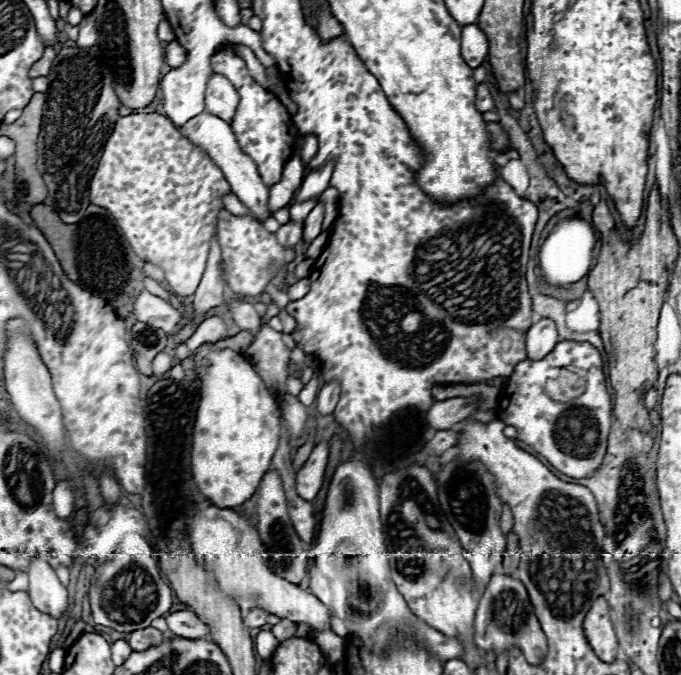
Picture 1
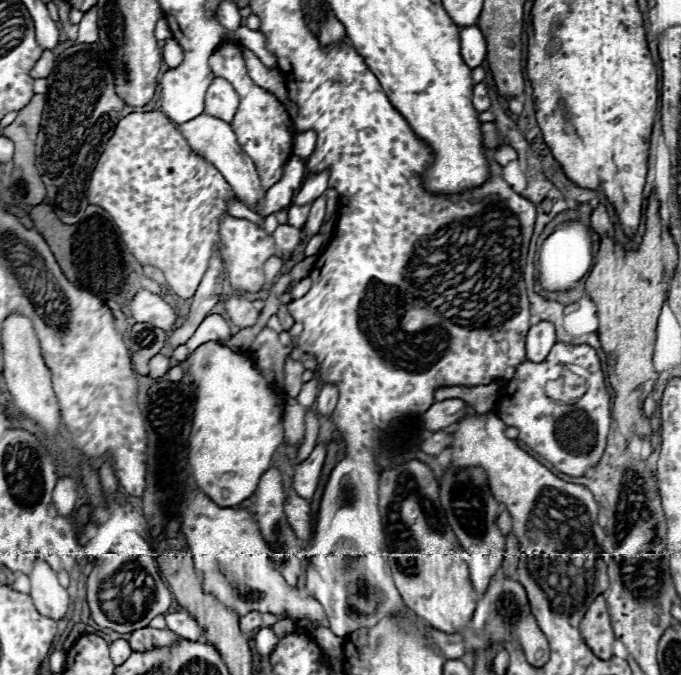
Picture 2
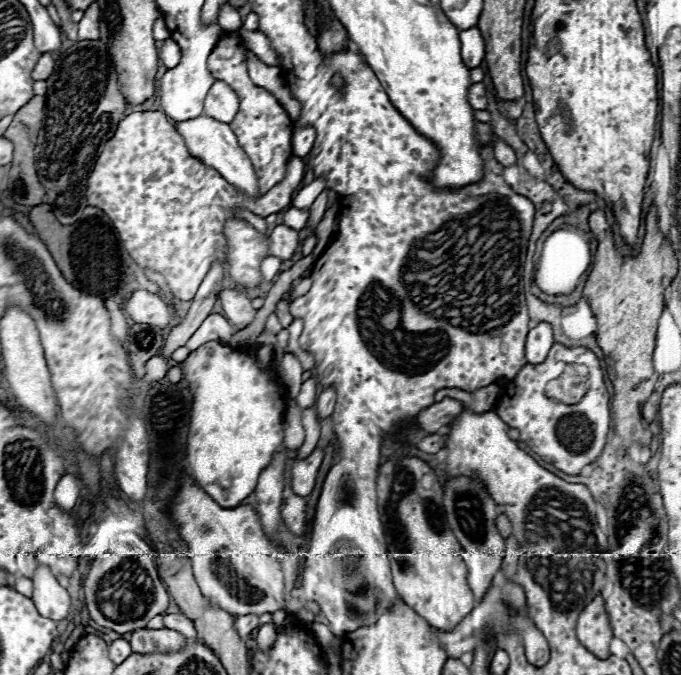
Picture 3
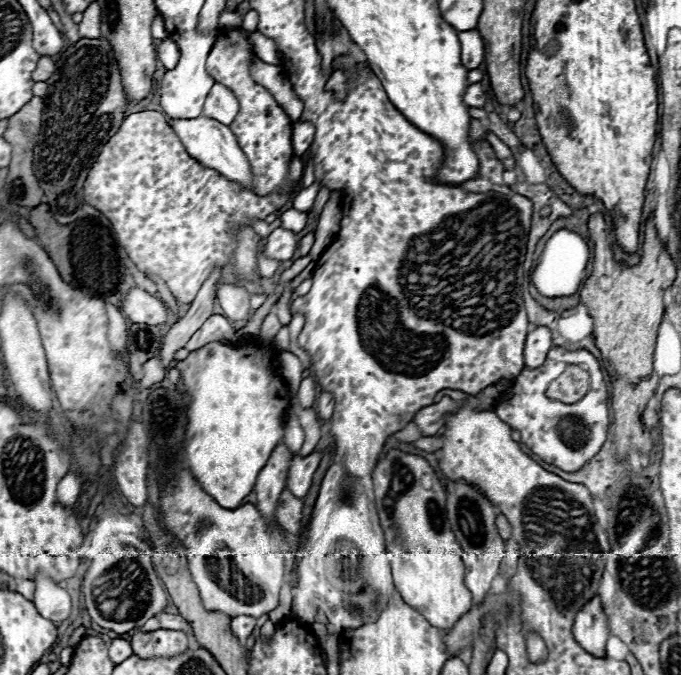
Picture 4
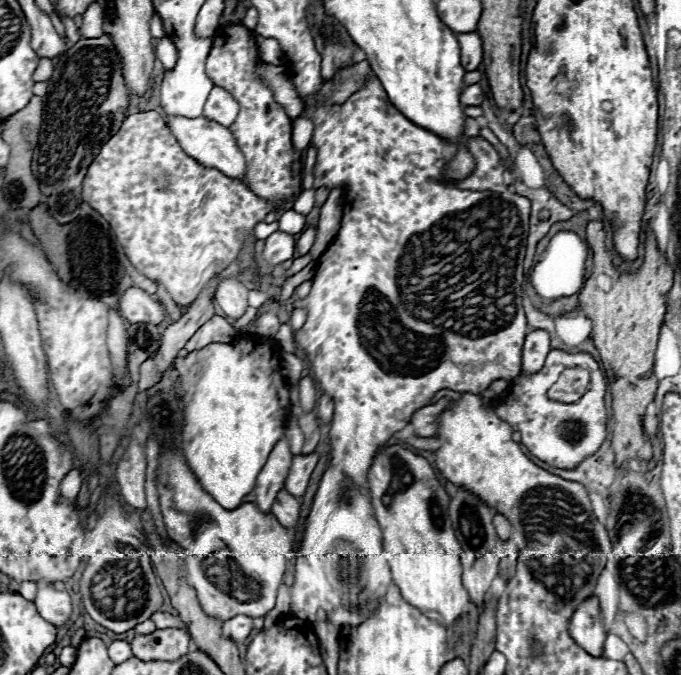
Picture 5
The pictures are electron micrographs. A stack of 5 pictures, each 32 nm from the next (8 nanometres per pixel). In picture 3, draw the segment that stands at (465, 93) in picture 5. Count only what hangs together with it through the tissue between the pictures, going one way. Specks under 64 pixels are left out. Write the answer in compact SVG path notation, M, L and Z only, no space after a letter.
M480 82L470 86L470 90L468 90L468 104L470 104L474 110L484 110L484 108L486 108L488 100L486 100L486 96L484 96L484 88L482 88Z

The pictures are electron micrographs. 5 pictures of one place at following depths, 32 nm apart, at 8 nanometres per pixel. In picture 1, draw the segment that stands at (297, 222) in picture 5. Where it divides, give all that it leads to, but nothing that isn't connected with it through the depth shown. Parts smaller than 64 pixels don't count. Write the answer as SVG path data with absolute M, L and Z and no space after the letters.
M316 198L306 200L306 202L290 204L290 222L304 222L308 212L314 208L314 204L316 204Z

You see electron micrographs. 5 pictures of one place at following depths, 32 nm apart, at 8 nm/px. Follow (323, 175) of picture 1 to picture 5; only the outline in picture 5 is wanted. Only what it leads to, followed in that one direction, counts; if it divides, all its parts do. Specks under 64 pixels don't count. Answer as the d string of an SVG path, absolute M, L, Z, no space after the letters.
M304 190L304 192L300 192L300 196L294 200L294 206L292 206L292 210L296 210L298 214L308 214L310 210L312 210L312 206L314 206L314 190Z

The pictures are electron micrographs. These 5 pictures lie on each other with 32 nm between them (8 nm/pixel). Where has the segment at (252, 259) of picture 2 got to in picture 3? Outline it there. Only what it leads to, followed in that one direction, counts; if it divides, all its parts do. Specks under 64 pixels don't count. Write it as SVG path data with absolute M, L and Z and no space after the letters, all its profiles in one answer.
M226 222L226 236L230 238L228 266L230 276L236 286L252 288L262 282L260 260L268 256L266 236L256 234L256 230L246 222Z

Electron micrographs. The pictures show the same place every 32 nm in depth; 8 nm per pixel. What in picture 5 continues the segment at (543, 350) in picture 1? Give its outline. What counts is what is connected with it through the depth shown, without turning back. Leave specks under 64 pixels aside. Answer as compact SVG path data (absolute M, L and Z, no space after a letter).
M534 330L526 336L522 348L522 370L520 376L534 374L544 366L544 360L550 352L550 336L544 330Z

